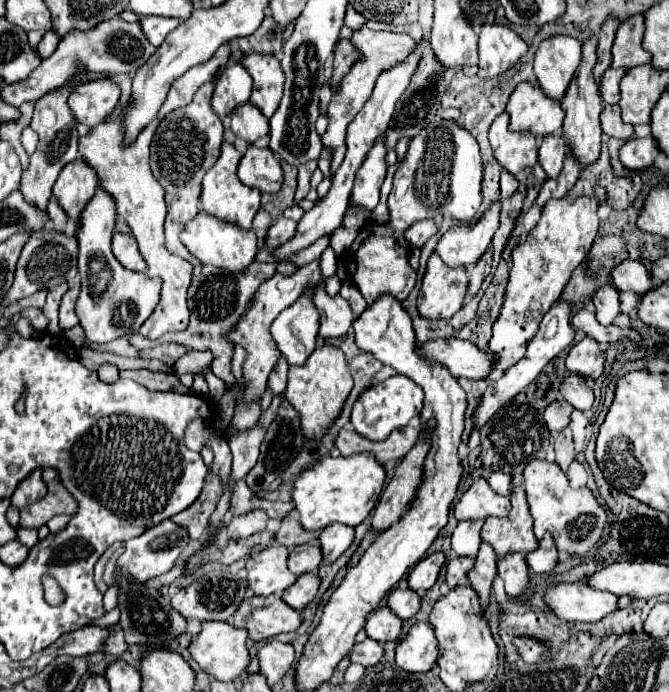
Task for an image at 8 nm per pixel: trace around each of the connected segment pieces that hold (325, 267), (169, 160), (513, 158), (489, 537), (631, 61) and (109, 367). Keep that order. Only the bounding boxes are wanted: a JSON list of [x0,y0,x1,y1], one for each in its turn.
[[320,247,336,287],[150,83,224,265],[488,113,538,175],[482,491,538,557],[612,13,652,67],[98,363,119,383]]

